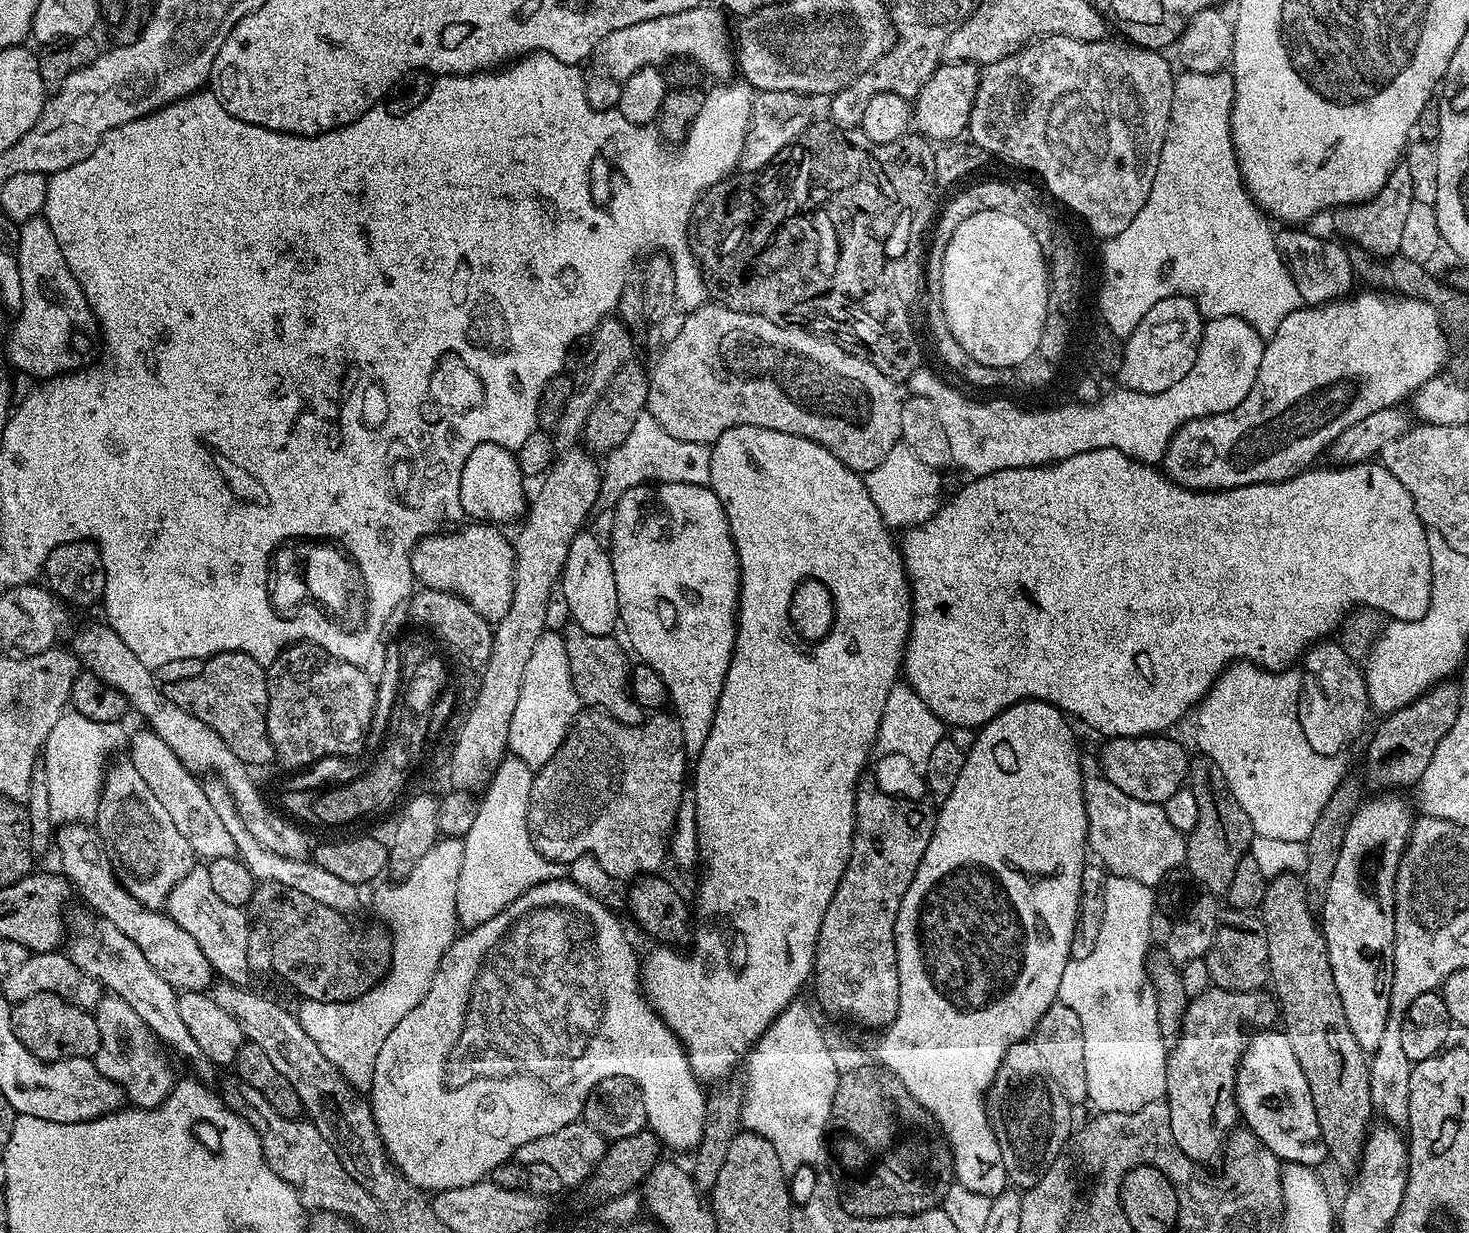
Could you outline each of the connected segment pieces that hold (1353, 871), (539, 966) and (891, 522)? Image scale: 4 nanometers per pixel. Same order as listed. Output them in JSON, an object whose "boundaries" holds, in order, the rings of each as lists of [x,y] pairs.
{"boundaries":[[[[1376,794],[1373,800],[1365,799],[1359,810],[1354,814],[1350,826],[1346,830],[1346,839],[1342,842],[1342,854],[1338,854],[1338,862],[1334,866],[1334,878],[1330,878],[1328,889],[1323,892],[1324,916],[1322,912],[1322,931],[1324,940],[1328,944],[1330,966],[1334,970],[1334,986],[1338,986],[1338,998],[1342,998],[1342,1010],[1346,1010],[1346,1022],[1350,1022],[1350,1034],[1358,1042],[1358,1046],[1366,1054],[1376,1051],[1378,1042],[1382,1042],[1382,1034],[1386,1031],[1386,1018],[1390,1014],[1390,986],[1392,985],[1392,959],[1394,958],[1394,906],[1396,905],[1396,875],[1404,847],[1412,833],[1414,815],[1412,808],[1403,800],[1400,794]]],[[[568,879],[547,880],[534,886],[477,928],[469,928],[457,935],[450,950],[444,952],[438,974],[434,974],[434,982],[430,982],[430,990],[426,990],[426,998],[422,998],[422,1002],[418,1002],[418,1006],[414,1006],[414,1010],[410,1010],[410,1014],[406,1014],[406,1018],[394,1026],[394,1030],[390,1030],[386,1042],[382,1042],[382,1050],[378,1050],[370,1093],[374,1122],[392,1165],[410,1182],[414,1182],[414,1186],[424,1189],[425,1193],[454,1190],[491,1177],[494,1169],[499,1164],[509,1163],[519,1148],[526,1146],[526,1142],[542,1138],[542,1134],[554,1134],[562,1130],[562,1126],[577,1123],[598,1086],[614,1074],[622,1074],[622,1078],[626,1079],[636,1076],[638,1086],[644,1090],[644,1099],[648,1101],[649,1125],[654,1126],[665,1149],[684,1152],[687,1148],[688,1151],[694,1150],[702,1142],[706,1122],[705,1089],[692,1073],[688,1055],[684,1053],[679,1038],[664,1025],[662,1018],[644,998],[638,952],[636,956],[619,918],[598,897],[591,896],[582,885]]],[[[901,442],[890,450],[890,454],[886,454],[886,458],[882,458],[882,462],[878,462],[878,466],[874,466],[874,470],[866,473],[864,485],[889,529],[907,530],[924,524],[940,510],[940,476],[937,469],[926,466],[926,462],[922,462],[910,446]]]]}

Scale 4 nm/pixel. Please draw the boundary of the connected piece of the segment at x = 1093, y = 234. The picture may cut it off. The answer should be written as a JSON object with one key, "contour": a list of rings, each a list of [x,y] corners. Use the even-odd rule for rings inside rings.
{"contour":[[[1184,70],[1181,73],[1175,77],[1170,122],[1166,142],[1162,142],[1154,186],[1142,210],[1114,233],[1104,233],[1093,227],[1085,211],[1076,213],[1074,225],[1064,225],[1064,236],[1068,236],[1068,244],[1072,244],[1072,260],[1058,262],[1072,264],[1068,332],[1056,368],[1048,378],[1048,386],[1076,384],[1081,380],[1088,389],[1094,390],[1102,379],[1112,375],[1113,383],[1119,389],[1127,388],[1122,358],[1143,324],[1141,313],[1161,297],[1188,296],[1195,300],[1200,315],[1208,320],[1237,316],[1265,338],[1275,336],[1278,326],[1282,326],[1282,318],[1301,307],[1294,278],[1276,245],[1273,225],[1248,192],[1236,161],[1232,145],[1232,107],[1236,91],[1231,71],[1200,74]]]}

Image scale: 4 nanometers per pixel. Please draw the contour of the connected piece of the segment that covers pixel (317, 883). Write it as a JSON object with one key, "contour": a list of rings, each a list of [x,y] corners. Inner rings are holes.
{"contour":[[[219,782],[208,784],[206,791],[218,818],[222,818],[222,826],[226,826],[226,830],[230,830],[230,838],[234,838],[238,859],[247,866],[255,880],[258,882],[282,882],[282,886],[291,886],[293,890],[302,890],[306,894],[310,894],[310,898],[314,898],[314,902],[322,902],[322,906],[330,906],[330,910],[338,910],[345,914],[352,914],[352,911],[359,906],[361,889],[355,884],[338,878],[335,874],[322,870],[322,866],[318,866],[315,859],[290,858],[266,850],[266,846],[262,846],[262,842],[258,842],[258,838],[254,838],[254,834],[250,834],[250,830],[246,830],[242,818],[236,813],[232,796],[225,790],[223,784]]]}

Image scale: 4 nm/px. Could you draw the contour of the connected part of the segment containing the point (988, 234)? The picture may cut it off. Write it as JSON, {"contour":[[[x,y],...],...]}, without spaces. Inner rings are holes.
{"contour":[[[986,210],[966,218],[954,230],[945,250],[948,257],[944,266],[944,298],[952,326],[950,334],[954,334],[958,346],[962,346],[962,350],[966,350],[974,362],[1016,370],[1019,363],[1037,349],[1043,323],[1046,322],[1048,266],[1036,236],[1019,216],[1011,212]]]}

